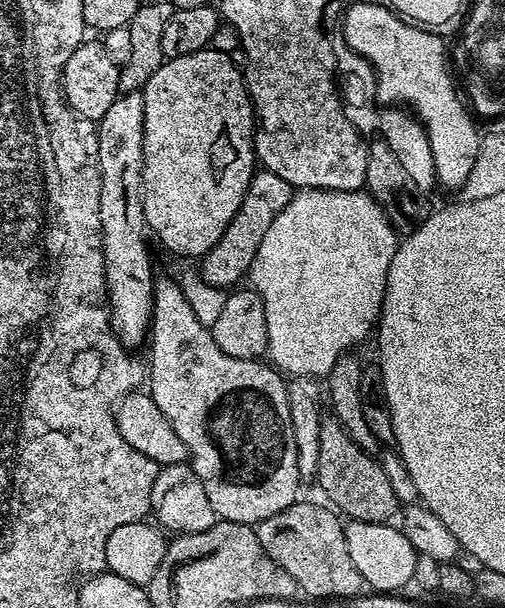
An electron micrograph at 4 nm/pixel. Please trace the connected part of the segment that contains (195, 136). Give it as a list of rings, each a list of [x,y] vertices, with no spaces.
[[[213,49],[197,51],[188,57],[165,60],[142,88],[144,123],[142,125],[142,212],[147,228],[178,255],[207,255],[220,241],[228,221],[236,217],[240,201],[256,170],[254,153],[254,104],[246,89],[243,72],[229,54]]]

